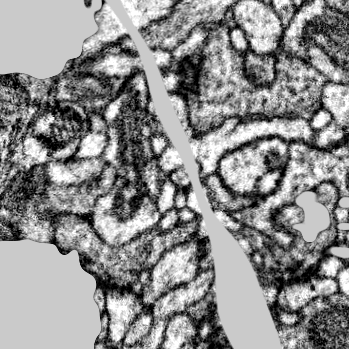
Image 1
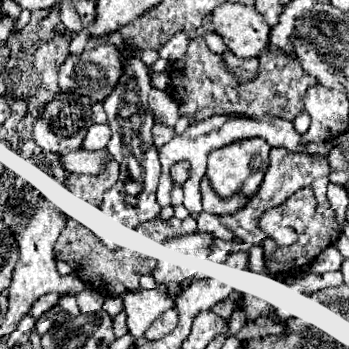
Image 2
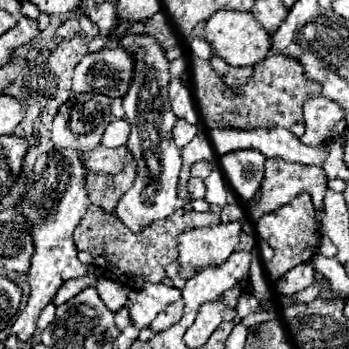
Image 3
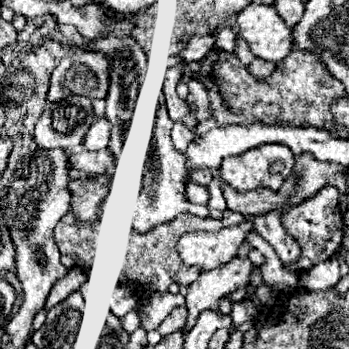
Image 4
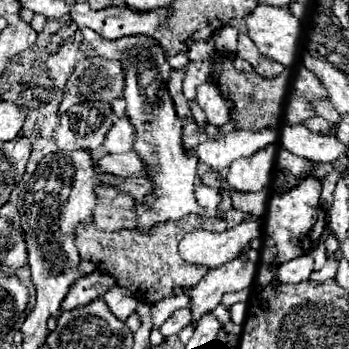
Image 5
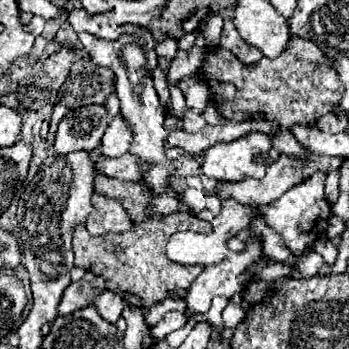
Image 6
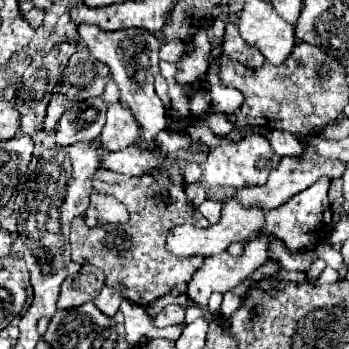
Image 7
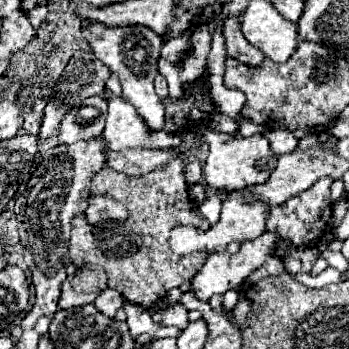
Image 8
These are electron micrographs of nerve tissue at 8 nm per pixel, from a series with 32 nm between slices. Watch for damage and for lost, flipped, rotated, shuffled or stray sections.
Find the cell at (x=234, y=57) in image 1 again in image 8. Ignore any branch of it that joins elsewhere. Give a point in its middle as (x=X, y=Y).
(x=308, y=92)

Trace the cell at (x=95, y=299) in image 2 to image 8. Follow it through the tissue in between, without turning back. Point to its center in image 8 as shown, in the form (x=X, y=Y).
(x=110, y=301)

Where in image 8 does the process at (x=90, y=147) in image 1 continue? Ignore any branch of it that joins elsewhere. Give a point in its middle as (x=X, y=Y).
(x=125, y=131)

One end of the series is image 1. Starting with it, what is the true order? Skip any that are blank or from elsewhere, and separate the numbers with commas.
1, 2, 3, 4, 5, 6, 7, 8

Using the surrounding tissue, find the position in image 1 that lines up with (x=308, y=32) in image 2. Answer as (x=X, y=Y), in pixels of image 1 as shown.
(x=320, y=35)

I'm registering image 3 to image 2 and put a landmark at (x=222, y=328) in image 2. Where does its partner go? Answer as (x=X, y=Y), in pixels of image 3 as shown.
(x=230, y=315)

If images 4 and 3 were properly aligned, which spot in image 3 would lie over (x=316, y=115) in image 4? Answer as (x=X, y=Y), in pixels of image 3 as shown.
(x=290, y=118)

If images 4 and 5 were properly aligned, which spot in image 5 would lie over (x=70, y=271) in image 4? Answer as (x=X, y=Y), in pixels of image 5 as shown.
(x=91, y=274)

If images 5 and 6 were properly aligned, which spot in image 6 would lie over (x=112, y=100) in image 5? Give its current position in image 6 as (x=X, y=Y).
(x=105, y=104)

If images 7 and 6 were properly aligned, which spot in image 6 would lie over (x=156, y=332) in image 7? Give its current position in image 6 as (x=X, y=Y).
(x=158, y=338)

